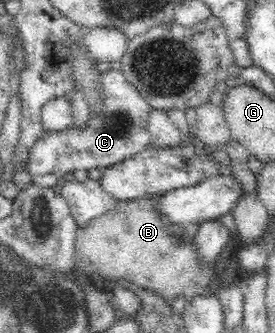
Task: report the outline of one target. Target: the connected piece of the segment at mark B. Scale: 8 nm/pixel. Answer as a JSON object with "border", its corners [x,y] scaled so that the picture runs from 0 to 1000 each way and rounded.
{"border":[[[527,580],[498,595],[425,604],[400,634],[284,682],[269,715],[276,808],[345,844],[360,832],[411,844],[469,841],[556,874],[615,913],[636,895],[691,904],[716,889],[793,892],[796,871],[865,850],[873,868],[891,823],[869,808],[847,754],[811,757],[749,793],[724,772],[709,715],[673,715],[673,676],[629,670],[585,640],[578,607],[600,580]]]}

